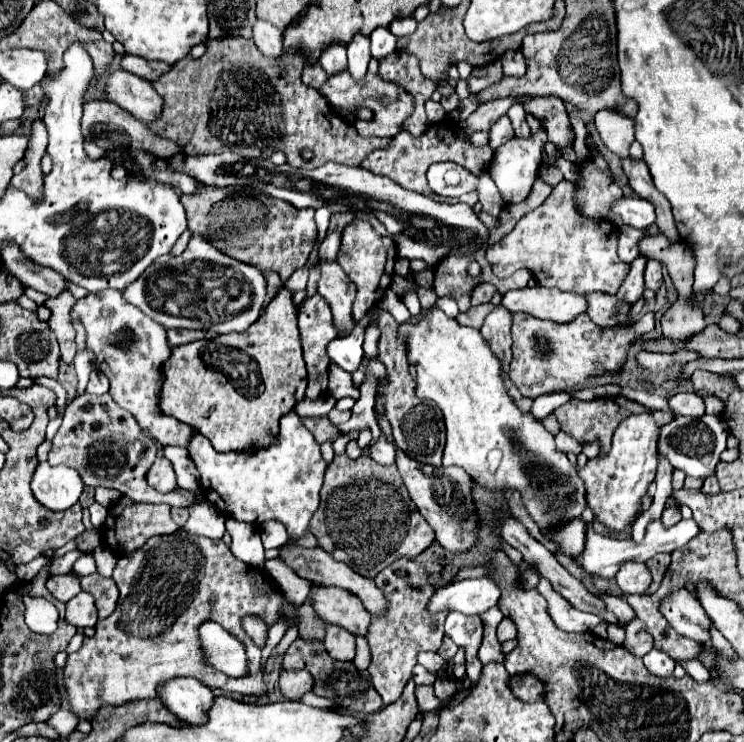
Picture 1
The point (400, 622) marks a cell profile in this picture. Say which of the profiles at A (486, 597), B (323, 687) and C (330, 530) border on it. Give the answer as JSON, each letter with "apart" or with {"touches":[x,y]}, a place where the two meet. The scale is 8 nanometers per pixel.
{"A":{"touches":[429,601]},"B":{"touches":[375,687]},"C":{"touches":[393,562]}}

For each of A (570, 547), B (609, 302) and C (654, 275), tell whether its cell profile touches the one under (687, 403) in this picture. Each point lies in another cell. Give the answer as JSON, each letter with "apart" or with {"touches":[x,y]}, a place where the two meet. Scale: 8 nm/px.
{"A":"apart","B":"apart","C":"apart"}

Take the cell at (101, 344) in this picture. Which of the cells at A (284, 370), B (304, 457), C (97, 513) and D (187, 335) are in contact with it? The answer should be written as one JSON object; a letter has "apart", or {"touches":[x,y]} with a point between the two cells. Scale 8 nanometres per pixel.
{"A":{"touches":[159,395]},"B":{"touches":[189,439]},"C":"apart","D":{"touches":[167,339]}}

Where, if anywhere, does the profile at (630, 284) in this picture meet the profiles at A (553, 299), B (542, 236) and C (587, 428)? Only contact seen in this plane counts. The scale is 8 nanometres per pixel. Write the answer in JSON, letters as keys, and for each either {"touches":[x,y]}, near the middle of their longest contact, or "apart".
{"A":"apart","B":{"touches":[623,279]},"C":"apart"}

